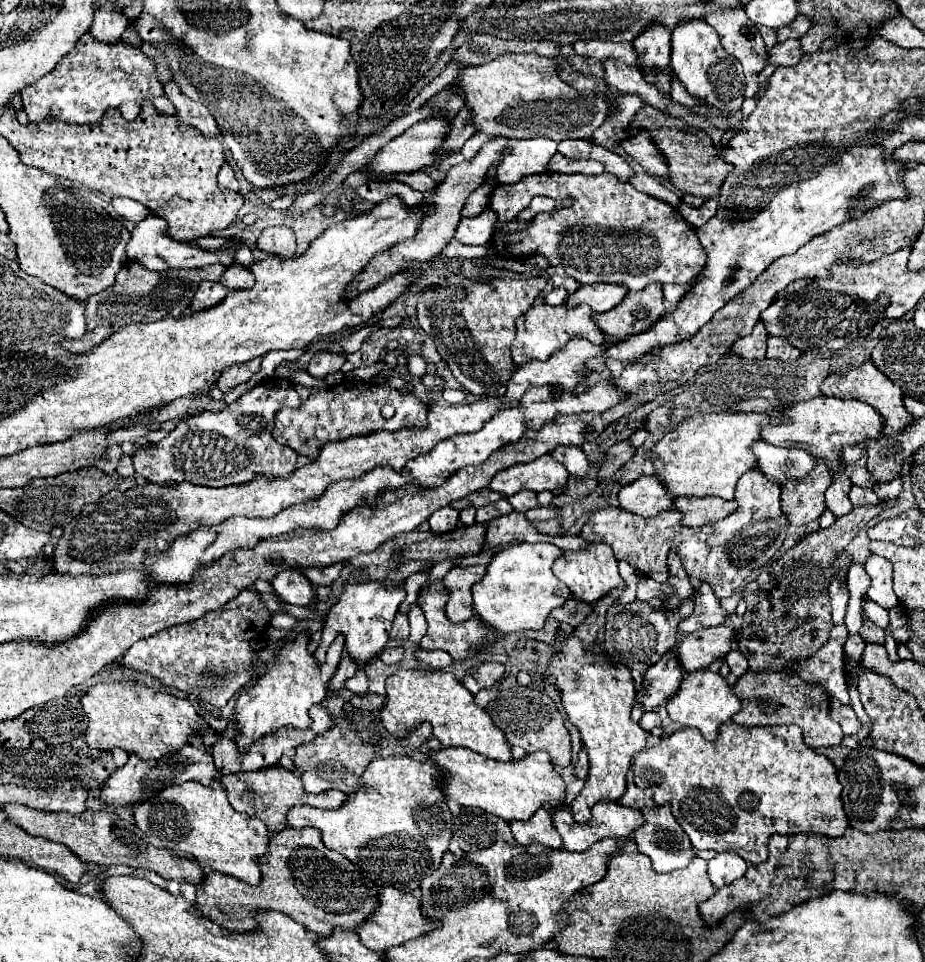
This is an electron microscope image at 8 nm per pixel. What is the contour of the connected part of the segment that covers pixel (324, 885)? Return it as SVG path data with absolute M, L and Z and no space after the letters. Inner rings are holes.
M291 827L271 835L269 855L261 857L261 873L263 881L257 887L223 873L211 873L209 879L197 887L199 911L233 933L253 931L253 917L259 911L279 911L293 917L297 923L303 923L315 935L329 937L335 929L355 931L379 905L379 885L347 857L329 851L317 829Z

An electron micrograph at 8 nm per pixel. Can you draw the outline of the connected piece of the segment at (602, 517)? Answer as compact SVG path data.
M759 469L747 471L739 479L735 499L739 509L729 515L729 519L701 529L683 525L679 511L665 511L657 517L645 519L621 507L607 507L591 515L581 529L581 537L593 543L607 543L617 561L629 561L637 571L657 583L667 583L667 557L675 549L693 589L699 589L701 583L709 583L715 597L721 601L731 597L755 569L765 567L771 561L771 557L781 549L789 527L789 521L781 511L781 487L769 483Z

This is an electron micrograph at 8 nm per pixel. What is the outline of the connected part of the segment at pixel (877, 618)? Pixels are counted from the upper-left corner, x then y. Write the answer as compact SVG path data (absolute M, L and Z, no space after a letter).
M865 597L865 613L867 613L867 617L869 617L875 625L879 625L881 629L887 629L887 627L889 627L889 611L885 611L883 607L877 607L877 603L873 603L873 601L867 599L867 597Z

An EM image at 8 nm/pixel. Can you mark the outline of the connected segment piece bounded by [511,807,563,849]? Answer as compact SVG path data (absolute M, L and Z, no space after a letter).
M541 807L533 819L525 823L511 823L511 831L515 835L515 841L519 845L529 845L529 843L539 843L549 849L561 849L561 835L557 835L557 829L553 827L553 819L549 809Z

